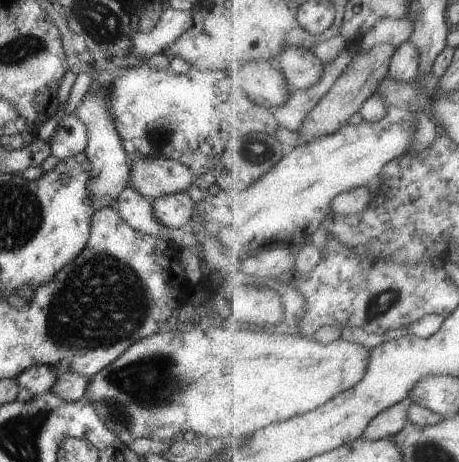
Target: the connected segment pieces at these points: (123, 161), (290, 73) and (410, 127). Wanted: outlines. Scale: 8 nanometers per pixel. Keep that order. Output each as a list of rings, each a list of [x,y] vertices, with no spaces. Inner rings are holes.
[[[90,89],[73,114],[87,126],[89,136],[84,153],[91,164],[91,175],[87,186],[91,205],[96,211],[106,207],[114,207],[119,192],[128,184],[132,161],[122,146],[120,135],[111,117],[109,99],[99,89],[94,91]]]
[[[288,45],[276,58],[281,63],[283,73],[297,89],[314,86],[324,76],[326,65],[320,56],[309,48]]]
[[[406,106],[402,107],[389,107],[388,116],[380,122],[373,123],[364,120],[359,125],[348,124],[340,129],[336,134],[328,135],[311,143],[302,144],[297,146],[295,149],[290,149],[288,154],[281,159],[278,164],[268,173],[265,174],[264,178],[260,179],[257,183],[254,183],[249,189],[243,191],[218,191],[218,194],[207,194],[206,196],[194,205],[193,215],[188,222],[194,227],[200,227],[202,224],[205,225],[207,232],[210,234],[210,238],[218,240],[225,249],[225,255],[229,257],[231,262],[239,262],[249,259],[250,257],[259,255],[262,251],[278,246],[289,246],[294,253],[300,252],[304,245],[312,244],[312,235],[316,230],[323,226],[323,222],[334,213],[333,210],[333,199],[338,195],[341,195],[346,191],[353,191],[360,187],[368,187],[371,192],[377,191],[377,188],[381,185],[381,176],[385,166],[390,164],[397,158],[404,157],[414,149],[415,141],[417,140],[417,126],[419,125],[418,115],[410,108]]]

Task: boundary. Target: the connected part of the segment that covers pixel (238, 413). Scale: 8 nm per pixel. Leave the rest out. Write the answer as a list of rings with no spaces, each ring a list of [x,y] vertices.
[[[220,320],[208,322],[207,324],[196,324],[188,331],[166,329],[158,330],[154,334],[141,338],[138,342],[129,346],[117,359],[114,359],[108,366],[98,371],[93,377],[89,377],[86,385],[85,395],[90,399],[94,410],[98,413],[100,420],[106,428],[109,428],[118,440],[124,445],[129,445],[136,438],[146,437],[160,441],[172,441],[182,436],[188,430],[192,430],[196,435],[213,438],[231,438],[231,437],[249,437],[258,430],[266,428],[274,423],[293,419],[295,416],[309,413],[310,411],[320,408],[339,394],[353,389],[354,385],[362,382],[369,373],[372,360],[372,348],[353,343],[348,340],[334,341],[328,345],[324,345],[318,340],[306,337],[304,334],[299,336],[280,334],[272,329],[256,329],[256,328],[232,328],[227,329]]]

